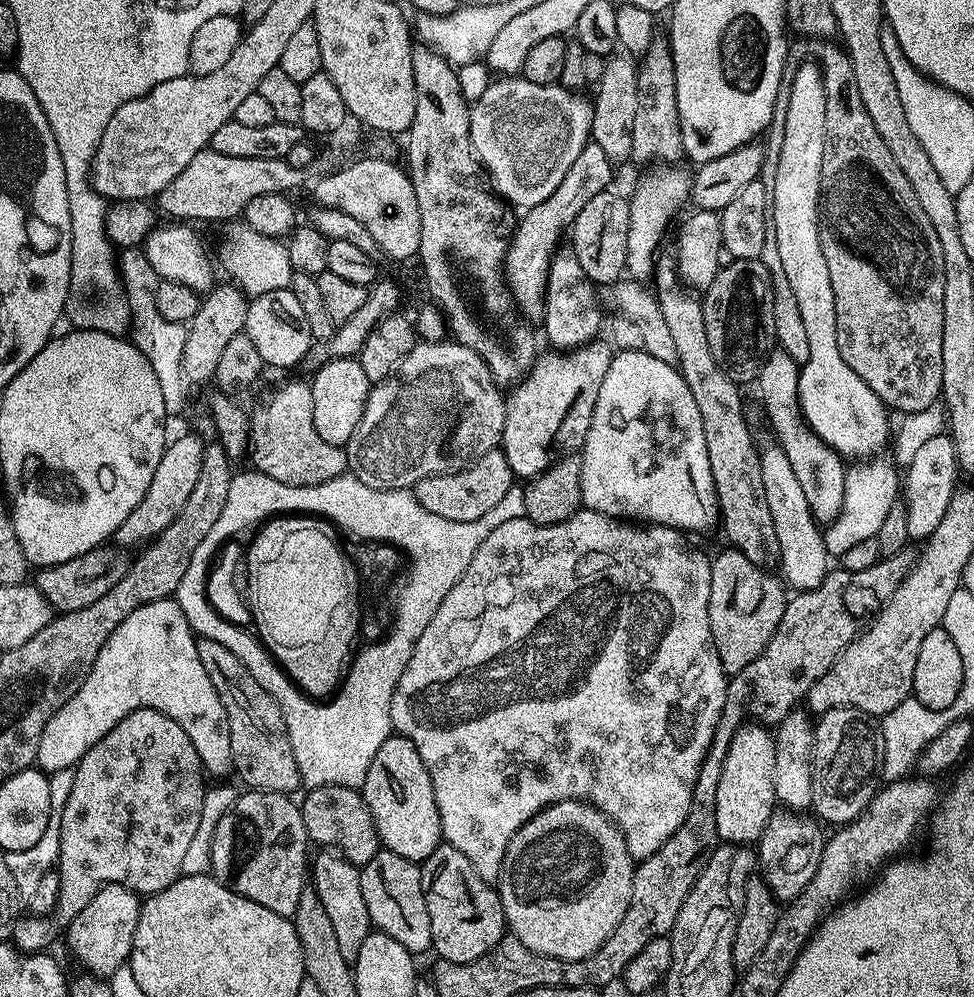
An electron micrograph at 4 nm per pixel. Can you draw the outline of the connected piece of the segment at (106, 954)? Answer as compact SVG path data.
M107 884L101 892L67 926L68 948L80 959L85 973L107 978L118 966L129 963L134 946L134 930L138 930L138 916L142 900L126 886Z

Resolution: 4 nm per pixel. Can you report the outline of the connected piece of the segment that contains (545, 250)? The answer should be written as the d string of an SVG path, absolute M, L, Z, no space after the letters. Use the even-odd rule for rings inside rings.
M589 143L578 154L577 160L566 170L566 178L558 182L558 190L546 198L538 206L527 209L519 217L512 241L508 243L508 252L504 256L504 274L508 282L508 290L516 301L520 315L529 322L540 322L544 319L544 291L548 285L548 268L552 265L552 257L561 243L560 231L571 229L574 218L578 218L578 210L594 198L594 194L609 191L614 165L602 154L596 144Z

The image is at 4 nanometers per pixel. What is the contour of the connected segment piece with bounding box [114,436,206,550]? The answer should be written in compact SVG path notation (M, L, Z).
M180 436L177 440L169 439L165 443L162 458L158 461L158 467L154 469L154 479L150 482L146 494L142 494L142 502L138 502L130 518L126 518L122 526L118 526L114 540L121 549L133 550L132 548L139 549L147 545L162 535L166 526L174 522L174 518L178 518L178 513L182 511L182 502L190 498L190 493L194 491L194 485L198 482L205 447L205 441L200 441L196 436Z

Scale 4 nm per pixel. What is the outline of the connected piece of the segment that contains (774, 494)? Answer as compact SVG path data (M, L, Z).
M778 446L760 452L762 487L766 489L766 502L770 505L770 518L774 518L774 534L778 534L778 561L782 580L789 589L813 588L824 581L830 571L830 557L824 545L824 533L810 514L810 506L786 454Z

